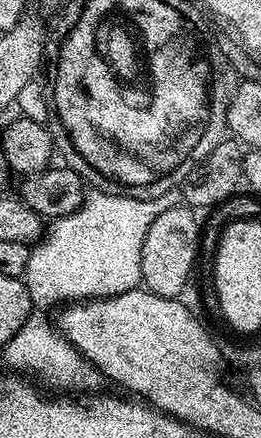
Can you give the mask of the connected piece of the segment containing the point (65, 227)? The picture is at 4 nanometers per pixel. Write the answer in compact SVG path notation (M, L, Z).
M182 190L167 191L160 199L134 199L124 195L107 195L103 191L88 194L76 210L65 217L54 220L46 228L42 240L31 247L31 256L25 282L31 294L32 304L51 307L54 303L66 305L72 301L88 299L105 299L109 295L120 295L126 291L134 291L140 286L141 245L145 245L145 237L149 233L149 225L165 209L178 207L184 202Z

